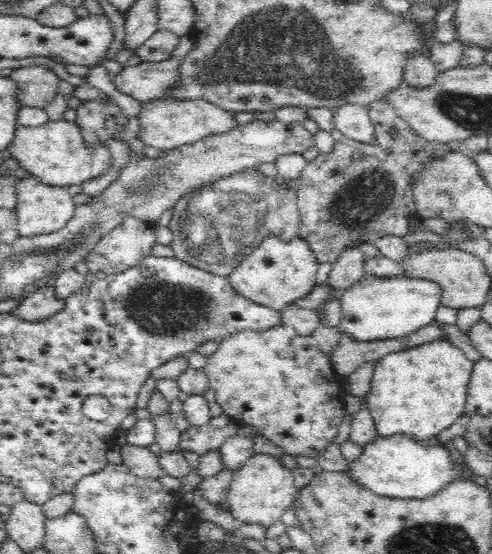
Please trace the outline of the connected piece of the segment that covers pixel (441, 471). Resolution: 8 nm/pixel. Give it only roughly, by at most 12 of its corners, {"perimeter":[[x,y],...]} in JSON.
{"perimeter":[[379,437],[347,469],[373,494],[425,499],[464,473],[440,443]]}

